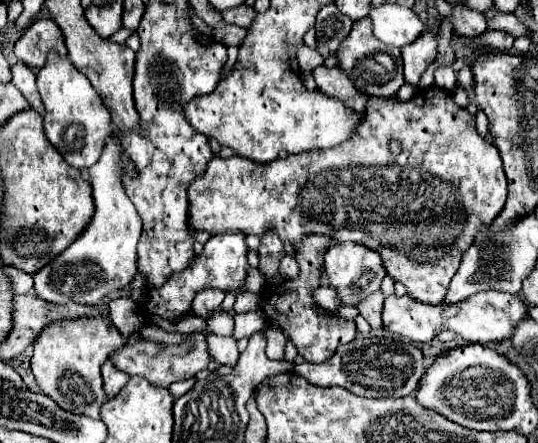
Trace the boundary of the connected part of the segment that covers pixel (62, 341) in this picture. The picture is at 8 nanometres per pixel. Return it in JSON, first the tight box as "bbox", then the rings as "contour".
{"bbox":[31,318,125,418],"contour":[[[79,318],[75,322],[59,322],[55,326],[47,326],[47,330],[43,330],[43,334],[39,334],[39,338],[35,340],[31,370],[33,370],[37,384],[41,386],[43,394],[53,398],[59,404],[59,408],[63,408],[71,414],[85,414],[91,418],[101,418],[99,410],[105,404],[105,400],[109,400],[107,392],[103,390],[101,366],[115,350],[119,350],[123,346],[125,346],[125,340],[119,334],[119,330],[111,322],[103,322],[101,318]]]}

